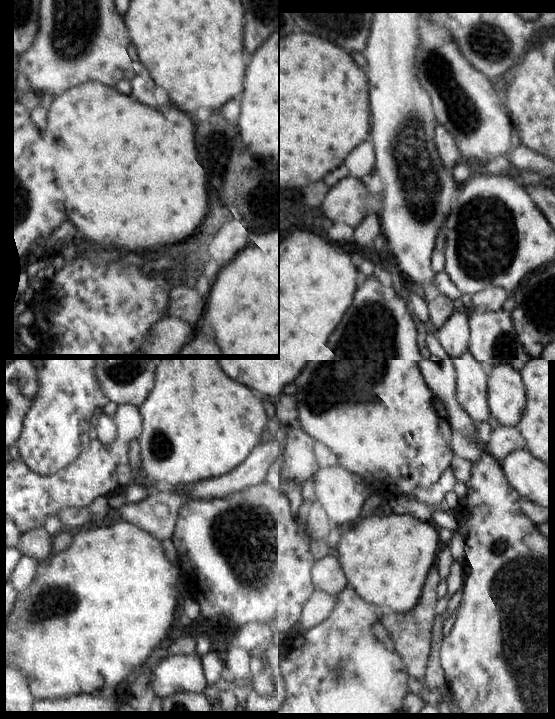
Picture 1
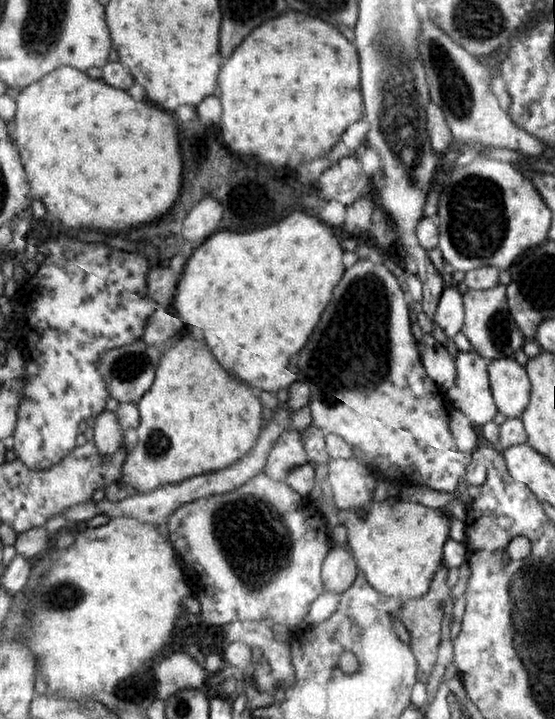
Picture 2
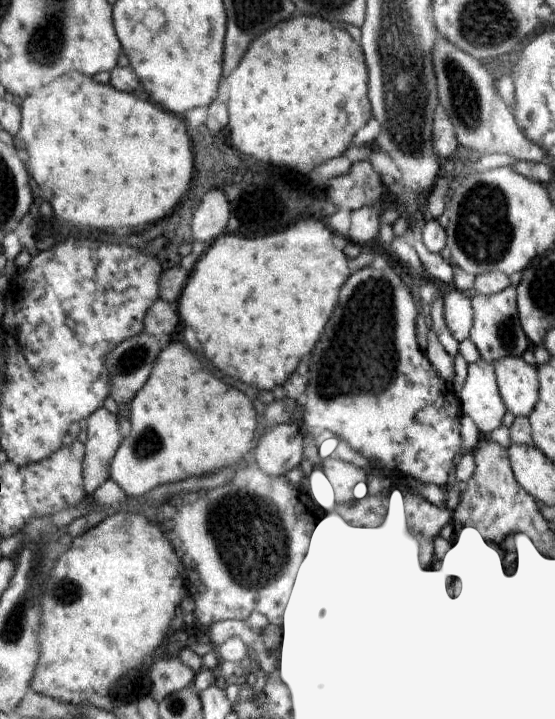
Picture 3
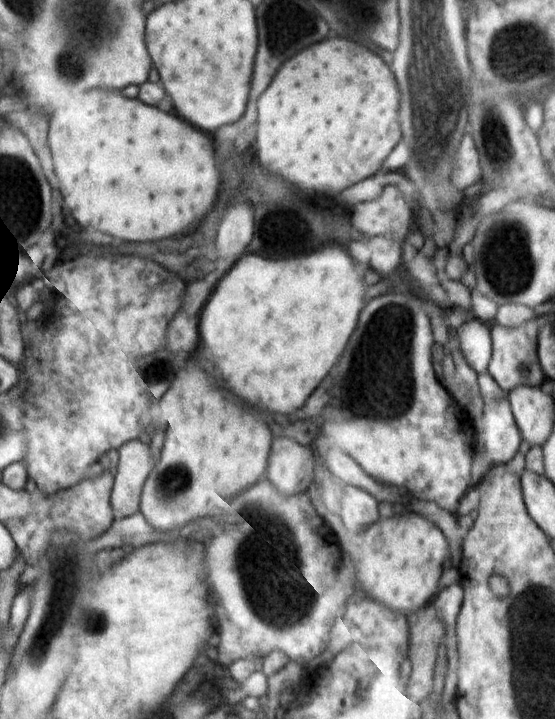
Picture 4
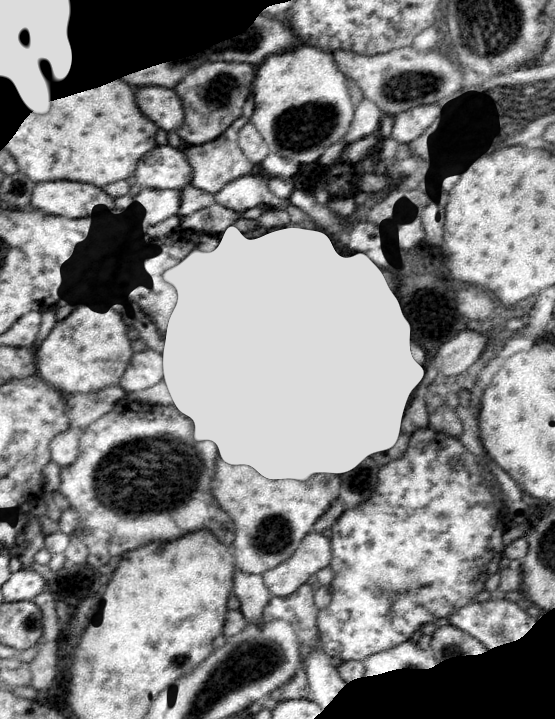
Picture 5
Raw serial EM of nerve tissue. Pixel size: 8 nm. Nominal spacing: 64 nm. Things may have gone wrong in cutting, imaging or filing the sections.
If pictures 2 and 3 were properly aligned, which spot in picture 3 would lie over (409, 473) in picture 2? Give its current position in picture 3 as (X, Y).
(401, 470)

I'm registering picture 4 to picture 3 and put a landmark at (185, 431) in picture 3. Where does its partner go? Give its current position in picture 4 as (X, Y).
(199, 448)

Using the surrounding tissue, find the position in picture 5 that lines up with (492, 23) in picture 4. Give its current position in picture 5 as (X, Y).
(527, 35)

